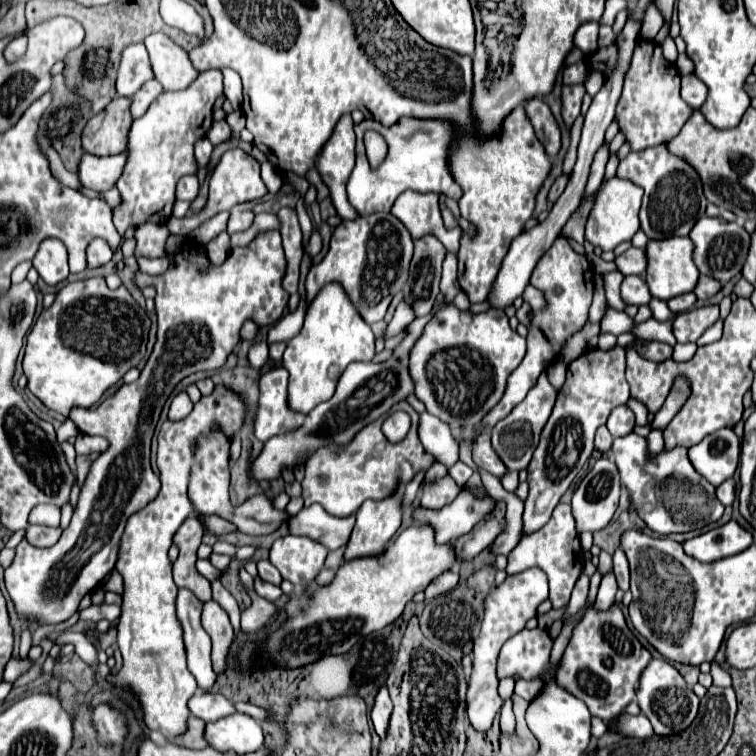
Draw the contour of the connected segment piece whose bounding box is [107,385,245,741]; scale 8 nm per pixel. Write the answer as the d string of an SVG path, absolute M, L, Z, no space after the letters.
M217 385L211 395L201 397L185 419L177 423L163 423L157 435L157 466L161 481L159 495L129 517L119 543L119 559L115 569L123 577L125 593L123 611L117 623L117 643L123 655L123 667L117 671L117 675L109 675L107 683L121 691L129 691L143 709L143 723L151 731L165 735L169 741L177 741L187 731L187 719L191 717L187 703L197 693L197 681L187 669L183 627L175 609L177 585L171 575L167 551L171 547L173 533L193 513L193 505L187 497L187 483L195 437L205 433L213 421L221 425L227 437L233 437L233 433L241 429L243 409L243 401L237 393Z

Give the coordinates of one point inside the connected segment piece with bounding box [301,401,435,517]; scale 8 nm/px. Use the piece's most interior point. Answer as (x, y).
(370, 468)

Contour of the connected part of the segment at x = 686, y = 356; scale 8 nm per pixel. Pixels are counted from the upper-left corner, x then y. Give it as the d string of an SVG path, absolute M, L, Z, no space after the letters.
M677 343L675 349L673 349L673 361L685 363L685 361L689 361L695 355L695 351L697 351L697 345L695 343L685 343L685 345Z

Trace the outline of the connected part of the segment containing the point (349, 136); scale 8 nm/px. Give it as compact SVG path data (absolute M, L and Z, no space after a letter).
M343 115L317 161L319 173L331 191L333 205L343 219L355 219L355 209L351 207L345 195L345 185L347 185L353 165L355 165L353 119L351 115Z

